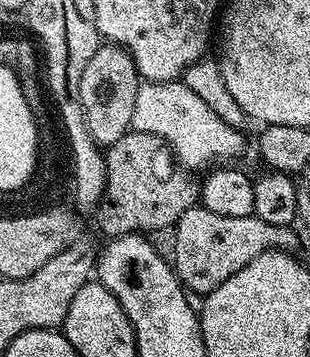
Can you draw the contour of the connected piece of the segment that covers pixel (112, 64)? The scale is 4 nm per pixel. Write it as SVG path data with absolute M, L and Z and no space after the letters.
M105 42L94 53L94 57L90 57L90 62L82 72L82 85L78 85L78 93L82 97L88 131L101 148L108 148L111 143L118 142L126 132L132 130L134 100L138 97L141 82L138 69L124 47Z

